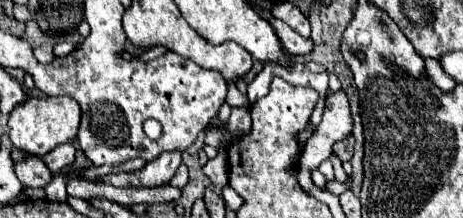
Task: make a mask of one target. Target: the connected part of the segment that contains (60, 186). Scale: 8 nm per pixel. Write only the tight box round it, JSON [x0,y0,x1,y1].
[45,174,65,202]

